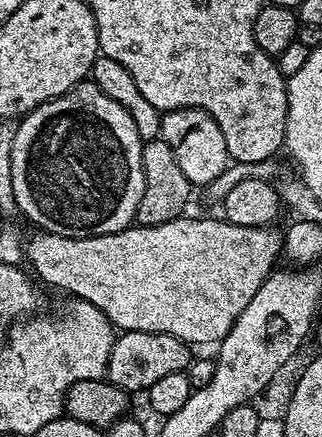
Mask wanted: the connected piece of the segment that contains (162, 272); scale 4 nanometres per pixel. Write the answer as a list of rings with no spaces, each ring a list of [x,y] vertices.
[[[182,214],[176,220],[163,222],[159,226],[130,226],[121,232],[103,234],[102,236],[60,236],[54,232],[37,230],[34,231],[35,234],[29,241],[28,239],[24,241],[23,256],[25,260],[29,259],[30,265],[28,264],[28,267],[38,281],[41,279],[43,283],[50,284],[53,288],[62,288],[63,291],[70,292],[68,294],[70,297],[91,302],[91,306],[103,310],[103,314],[112,322],[114,329],[121,332],[171,334],[190,346],[196,346],[196,344],[216,345],[229,333],[231,326],[235,326],[239,314],[243,314],[243,310],[247,310],[247,302],[251,302],[251,298],[255,298],[255,290],[259,290],[259,286],[263,286],[263,282],[269,277],[270,272],[278,267],[277,255],[279,258],[283,252],[283,236],[280,231],[277,233],[275,229],[276,227],[273,226],[263,228],[259,226],[235,226],[230,220],[224,218],[192,220],[189,214]]]

